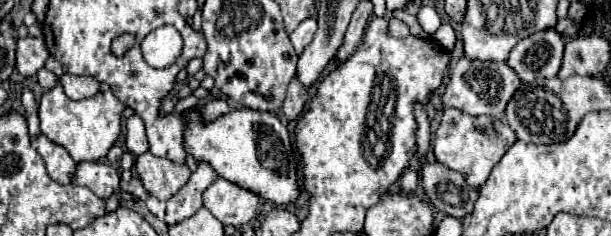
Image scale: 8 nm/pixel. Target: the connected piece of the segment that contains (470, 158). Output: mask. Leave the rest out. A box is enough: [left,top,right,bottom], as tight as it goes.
[434,109,516,187]

